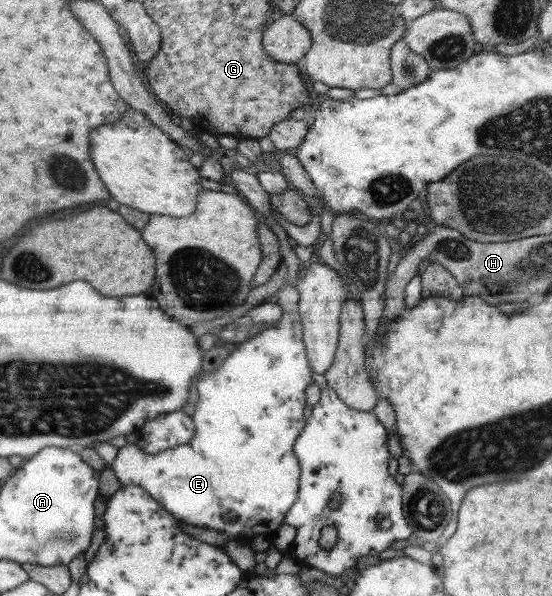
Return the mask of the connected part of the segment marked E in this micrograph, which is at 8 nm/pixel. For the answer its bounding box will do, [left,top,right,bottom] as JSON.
[111,312,314,544]

